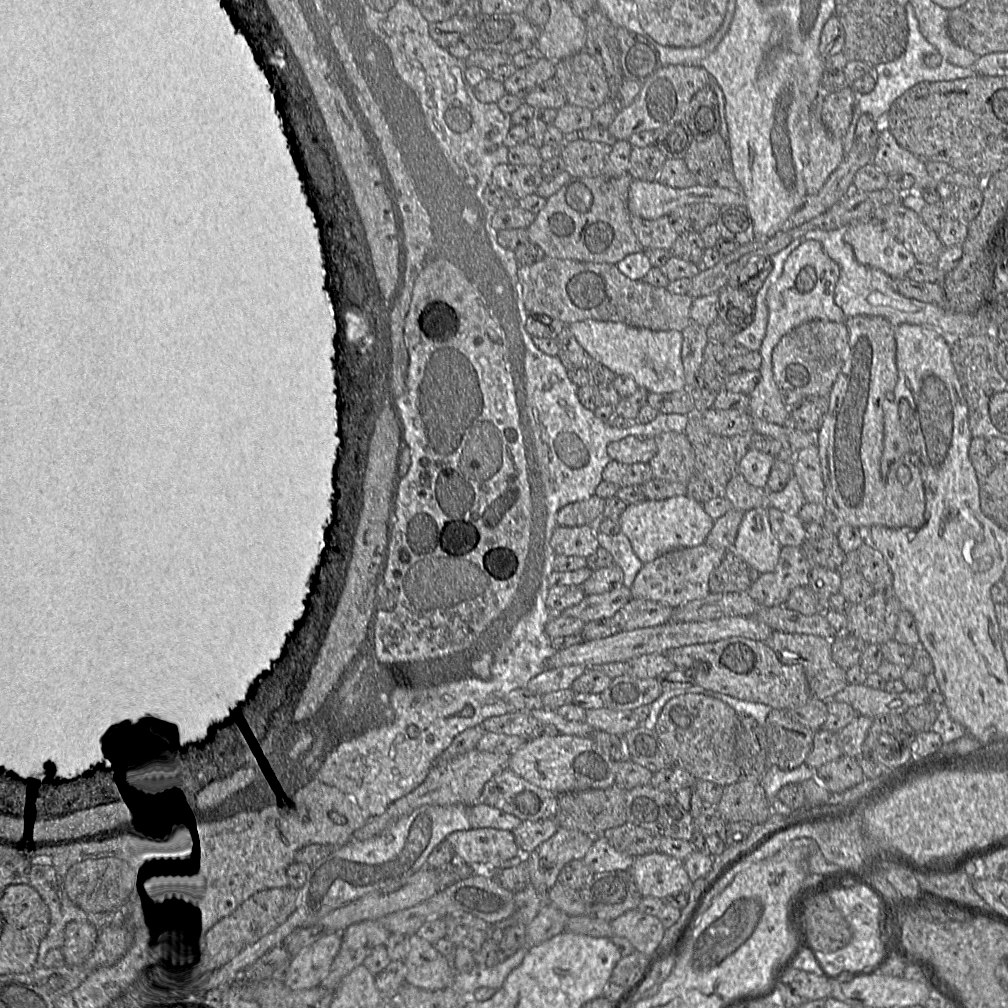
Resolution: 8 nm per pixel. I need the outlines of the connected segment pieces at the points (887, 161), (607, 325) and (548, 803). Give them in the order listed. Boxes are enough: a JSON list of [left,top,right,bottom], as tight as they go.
[[872,126,938,190],[567,320,686,393],[480,768,557,821]]

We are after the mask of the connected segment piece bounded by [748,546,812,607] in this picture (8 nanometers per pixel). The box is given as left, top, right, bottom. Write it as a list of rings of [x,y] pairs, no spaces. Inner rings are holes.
[[[784,546],[774,570],[759,574],[748,593],[764,607],[785,605],[793,589],[809,586],[811,567],[800,547]]]

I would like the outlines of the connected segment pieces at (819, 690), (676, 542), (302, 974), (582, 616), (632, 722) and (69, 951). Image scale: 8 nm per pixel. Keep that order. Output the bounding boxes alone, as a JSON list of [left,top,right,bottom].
[[765,631,848,701],[620,494,714,564],[284,932,341,990],[560,586,631,622],[585,707,641,735],[62,921,98,966]]

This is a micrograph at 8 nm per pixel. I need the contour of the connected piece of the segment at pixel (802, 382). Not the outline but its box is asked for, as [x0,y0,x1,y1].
[772,319,847,396]

